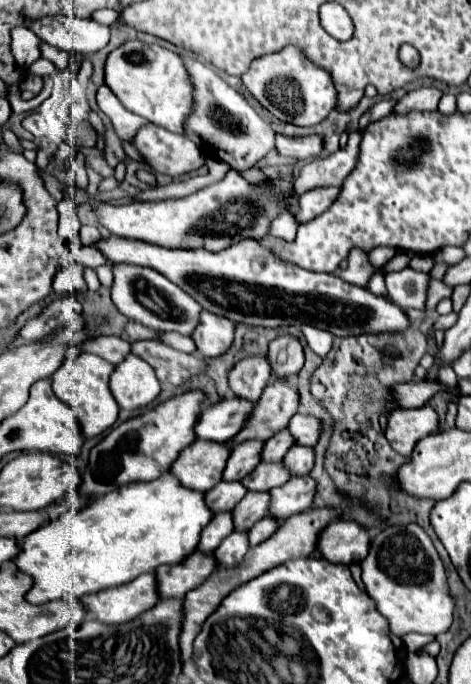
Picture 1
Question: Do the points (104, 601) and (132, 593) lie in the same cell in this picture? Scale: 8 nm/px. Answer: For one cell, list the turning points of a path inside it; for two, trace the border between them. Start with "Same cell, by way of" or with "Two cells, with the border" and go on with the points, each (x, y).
Same cell, by way of (117, 595)

